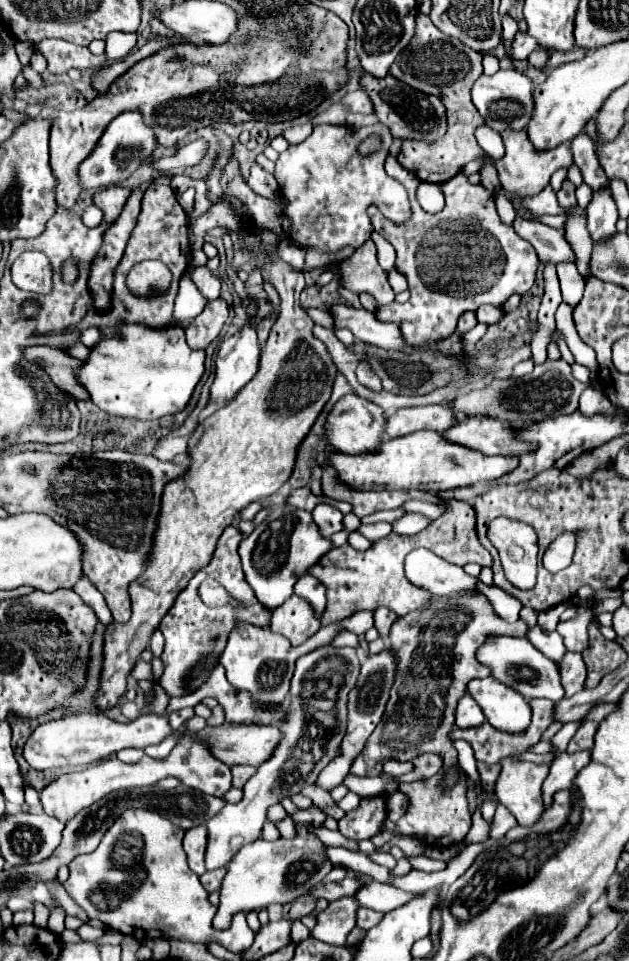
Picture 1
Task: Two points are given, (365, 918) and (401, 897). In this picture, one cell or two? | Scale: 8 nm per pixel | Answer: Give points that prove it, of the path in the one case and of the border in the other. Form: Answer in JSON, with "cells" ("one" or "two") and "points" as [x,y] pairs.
{"cells":"two","points":[[361,907],[376,910],[377,912],[383,913],[384,915]]}

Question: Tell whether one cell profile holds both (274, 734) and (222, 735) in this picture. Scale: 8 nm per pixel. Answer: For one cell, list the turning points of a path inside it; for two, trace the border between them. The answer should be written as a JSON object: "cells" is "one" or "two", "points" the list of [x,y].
{"cells":"one","points":[[248,740]]}

